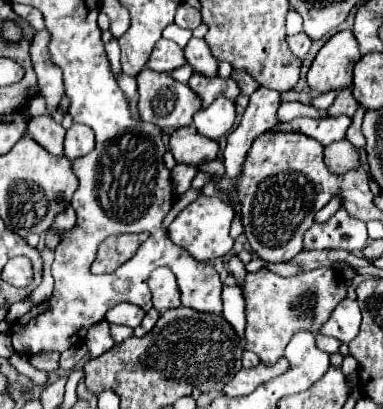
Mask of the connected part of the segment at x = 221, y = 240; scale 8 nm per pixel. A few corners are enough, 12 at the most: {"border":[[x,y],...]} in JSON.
{"border":[[201,195],[169,225],[197,261],[231,251],[233,209]]}

